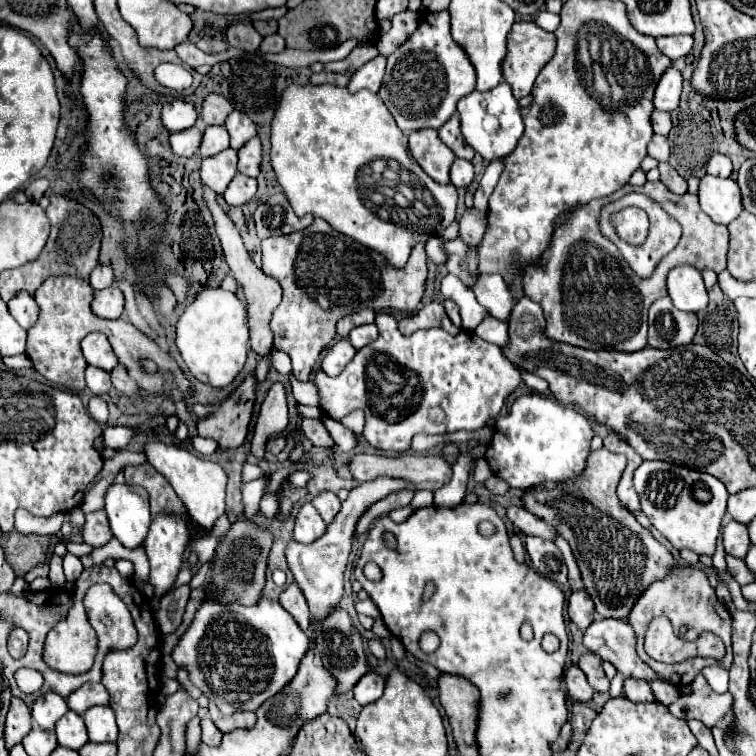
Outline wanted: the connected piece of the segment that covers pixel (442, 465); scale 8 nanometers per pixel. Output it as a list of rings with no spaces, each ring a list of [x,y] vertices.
[[[356,454],[350,458],[348,468],[354,480],[358,482],[366,482],[376,476],[390,476],[390,478],[404,478],[410,484],[420,484],[420,482],[446,484],[452,478],[452,466],[442,456]]]

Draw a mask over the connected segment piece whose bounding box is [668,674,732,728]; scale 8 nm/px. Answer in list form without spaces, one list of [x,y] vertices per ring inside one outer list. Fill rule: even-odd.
[[[702,674],[696,676],[696,680],[692,682],[692,688],[694,692],[690,696],[682,696],[668,706],[674,716],[684,720],[700,720],[705,726],[712,728],[732,710],[732,694],[708,692],[708,684]]]

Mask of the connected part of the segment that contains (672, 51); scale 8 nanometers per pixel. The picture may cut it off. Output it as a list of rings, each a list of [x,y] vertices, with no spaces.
[[[666,36],[666,38],[656,40],[660,52],[668,56],[672,62],[686,56],[692,50],[692,42],[694,42],[692,36]]]

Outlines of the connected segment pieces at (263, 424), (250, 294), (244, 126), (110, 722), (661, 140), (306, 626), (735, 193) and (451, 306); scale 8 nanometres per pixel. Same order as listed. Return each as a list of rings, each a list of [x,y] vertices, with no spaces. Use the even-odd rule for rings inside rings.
[[[275,383],[269,389],[256,420],[254,438],[252,438],[252,454],[258,458],[264,458],[266,440],[276,434],[282,434],[288,424],[286,390],[283,384]]]
[[[204,186],[204,200],[208,202],[210,211],[212,213],[214,222],[216,222],[216,230],[218,230],[218,236],[220,236],[220,242],[222,242],[222,248],[224,248],[224,256],[226,256],[226,262],[230,266],[230,270],[234,272],[234,278],[238,280],[238,284],[242,286],[244,290],[244,296],[246,296],[246,302],[248,302],[248,312],[250,312],[250,346],[256,354],[260,356],[266,356],[270,350],[272,350],[272,330],[270,330],[270,318],[272,318],[272,312],[274,308],[280,304],[282,300],[282,288],[280,284],[272,278],[272,276],[266,276],[250,258],[248,250],[244,248],[244,244],[240,244],[240,236],[238,236],[238,230],[236,226],[232,224],[232,220],[228,218],[228,214],[218,206],[216,202],[216,194],[212,194],[212,190],[208,190]]]
[[[238,110],[230,114],[224,126],[230,134],[230,148],[234,150],[240,150],[250,138],[256,136],[256,124],[244,112],[238,112]]]
[[[92,706],[84,714],[84,722],[92,742],[116,742],[118,726],[110,706]]]
[[[656,136],[652,138],[652,142],[648,144],[648,156],[656,158],[658,162],[668,162],[670,158],[670,148],[668,148],[668,140],[664,136]]]
[[[292,582],[290,586],[286,586],[280,594],[280,604],[284,610],[288,610],[292,614],[292,618],[298,622],[298,626],[308,632],[310,630],[310,610],[308,610],[308,602],[300,590],[300,586],[296,582]]]
[[[706,174],[700,180],[700,206],[716,222],[728,226],[742,212],[742,196],[736,180]]]
[[[444,300],[444,308],[446,308],[446,314],[448,314],[448,318],[452,320],[452,324],[454,326],[462,326],[462,320],[460,320],[460,308],[452,302],[452,300]]]

